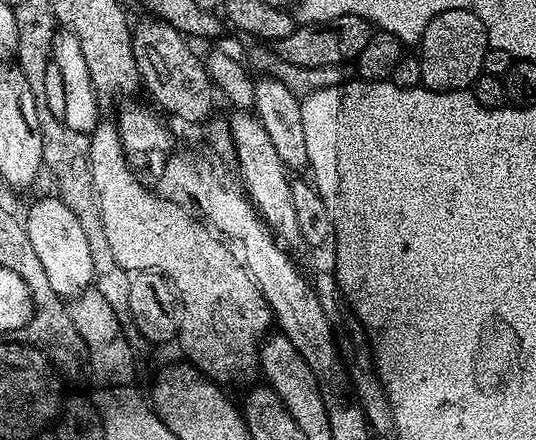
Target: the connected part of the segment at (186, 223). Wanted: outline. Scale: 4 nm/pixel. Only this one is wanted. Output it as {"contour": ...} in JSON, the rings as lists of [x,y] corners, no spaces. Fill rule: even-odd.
{"contour":[[[98,124],[90,138],[89,149],[94,149],[94,161],[88,163],[100,200],[106,239],[110,239],[114,259],[118,259],[123,269],[136,275],[176,274],[182,297],[181,310],[188,305],[188,301],[208,305],[208,309],[185,309],[182,315],[200,317],[196,323],[206,323],[206,317],[214,317],[214,333],[256,333],[252,337],[252,349],[248,355],[259,358],[261,346],[273,328],[274,318],[266,299],[238,260],[237,254],[232,254],[227,249],[229,246],[203,220],[197,219],[191,212],[188,214],[183,204],[158,196],[136,176],[128,165],[120,142],[120,130],[115,124]],[[104,175],[112,175],[112,197],[104,197]],[[188,281],[192,281],[192,285],[188,285]],[[188,289],[200,289],[204,297],[196,297],[196,293],[188,297]]]}

